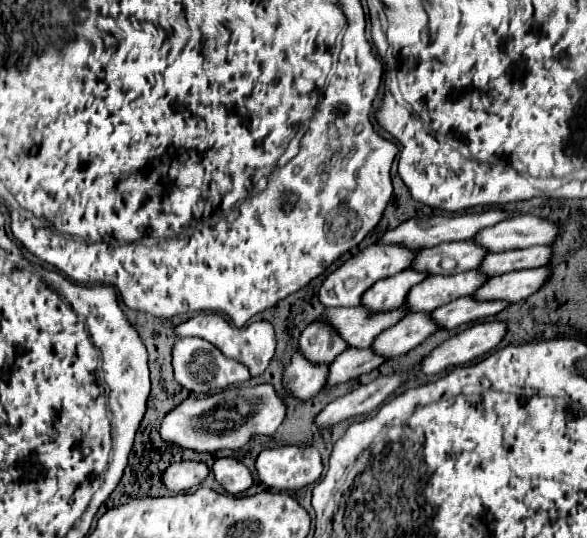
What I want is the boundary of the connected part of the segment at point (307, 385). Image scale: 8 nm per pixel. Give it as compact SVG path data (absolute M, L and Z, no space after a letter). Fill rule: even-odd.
M295 353L285 369L283 385L291 395L299 399L311 399L325 387L327 375L329 375L329 363L317 365L309 361L303 353Z

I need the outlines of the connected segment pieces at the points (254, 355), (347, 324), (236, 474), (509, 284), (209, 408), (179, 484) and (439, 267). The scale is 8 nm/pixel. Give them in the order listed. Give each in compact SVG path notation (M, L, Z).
M199 313L199 315L187 319L185 323L179 323L175 327L175 333L177 333L177 337L199 337L199 339L213 343L215 347L219 347L223 351L225 357L233 357L233 359L245 363L253 377L261 375L267 369L267 365L275 353L275 345L277 345L271 323L255 321L255 323L245 325L243 329L237 329L231 323L227 323L225 317L221 317L217 313Z
M365 305L357 307L339 307L339 309L325 309L329 311L329 319L333 319L333 327L349 339L349 345L353 347L371 347L379 333L385 329L397 325L407 313L409 307L401 305L397 309L373 313Z
M223 457L213 463L215 479L223 485L223 489L231 495L241 495L253 485L251 471L233 457Z
M537 267L537 269L521 269L505 275L491 277L479 291L473 293L475 299L491 301L491 299L505 299L511 303L517 303L521 299L527 299L529 295L537 293L551 277L549 267Z
M269 383L255 387L229 387L221 393L203 399L185 399L161 423L161 437L193 451L219 451L239 449L253 435L273 435L283 423L287 405L277 389Z
M181 461L181 463L173 463L163 473L163 483L171 493L183 493L191 487L201 485L207 475L209 475L209 467L205 463Z
M455 241L455 243L439 243L437 247L429 247L419 251L415 263L411 269L421 269L421 271L429 271L429 275L455 275L455 273L463 273L469 269L477 269L483 259L487 257L487 249L481 247L475 241Z

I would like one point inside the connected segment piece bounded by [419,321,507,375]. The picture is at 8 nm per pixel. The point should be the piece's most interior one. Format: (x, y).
(474, 342)

